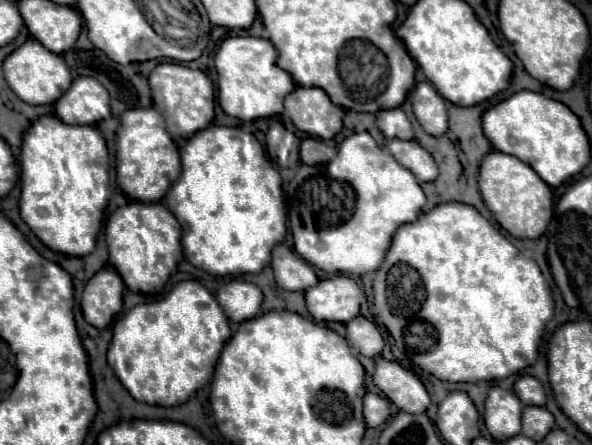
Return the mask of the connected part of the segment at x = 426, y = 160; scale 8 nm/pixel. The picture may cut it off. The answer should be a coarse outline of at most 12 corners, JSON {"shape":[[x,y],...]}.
{"shape":[[393,138],[387,150],[419,182],[437,178],[433,156],[415,140]]}

